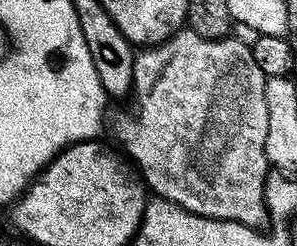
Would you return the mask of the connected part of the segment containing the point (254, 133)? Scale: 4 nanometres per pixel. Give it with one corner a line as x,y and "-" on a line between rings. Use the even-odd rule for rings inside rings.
190,28
178,30
171,38
166,38
158,46
143,48
135,56
135,84
133,99
135,98
135,114
123,114
115,122
115,134
124,146
126,157
137,167
148,191
154,197
163,198
167,202
185,208
191,214
216,218
226,222
240,222
246,226
262,227
262,222
268,221
267,213
267,157
265,156
265,132
269,132
269,111
265,105
265,84
268,78
257,68
253,60
252,47
241,44
241,41
228,36
225,38
206,38
197,36

